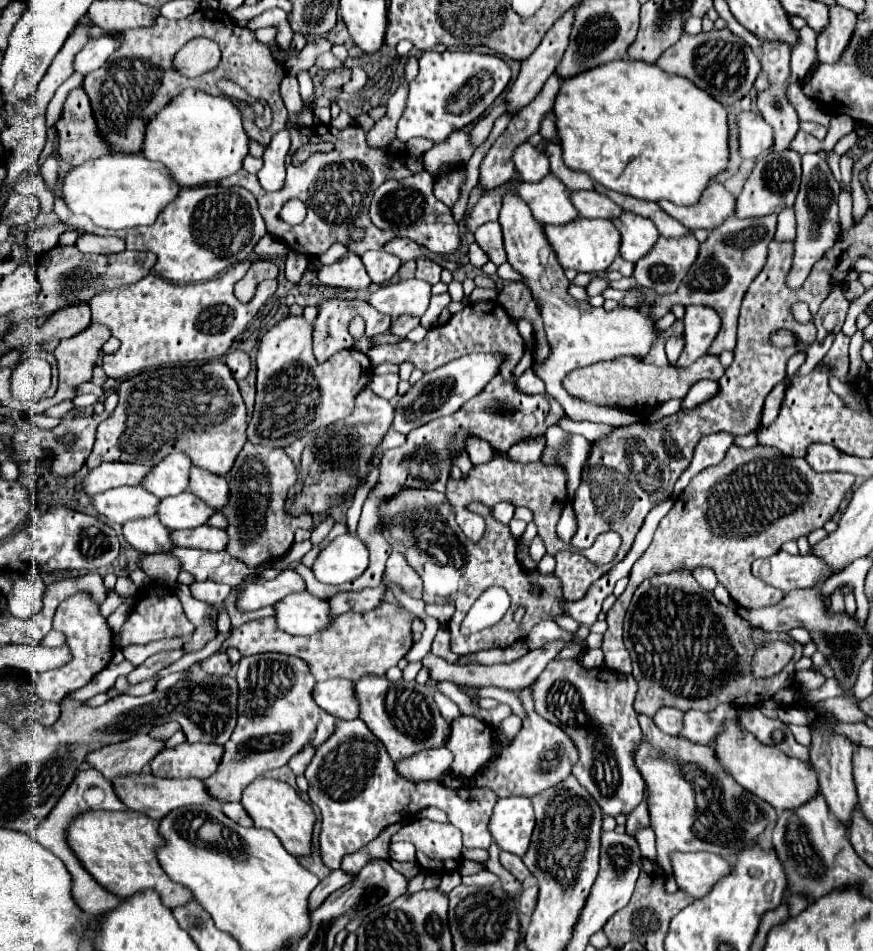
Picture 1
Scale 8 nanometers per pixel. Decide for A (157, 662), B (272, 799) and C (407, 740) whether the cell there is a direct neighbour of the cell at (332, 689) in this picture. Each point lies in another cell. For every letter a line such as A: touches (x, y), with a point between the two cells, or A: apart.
A: apart
B: apart
C: touches (355, 698)

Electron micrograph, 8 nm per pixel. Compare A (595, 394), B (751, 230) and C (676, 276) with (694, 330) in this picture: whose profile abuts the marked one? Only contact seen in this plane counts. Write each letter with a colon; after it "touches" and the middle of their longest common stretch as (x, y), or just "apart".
A: touches (691, 364)
B: touches (719, 322)
C: apart

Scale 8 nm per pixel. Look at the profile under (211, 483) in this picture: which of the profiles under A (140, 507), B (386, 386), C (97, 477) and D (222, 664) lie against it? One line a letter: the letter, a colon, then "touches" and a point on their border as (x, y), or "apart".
A: apart
B: apart
C: apart
D: apart

